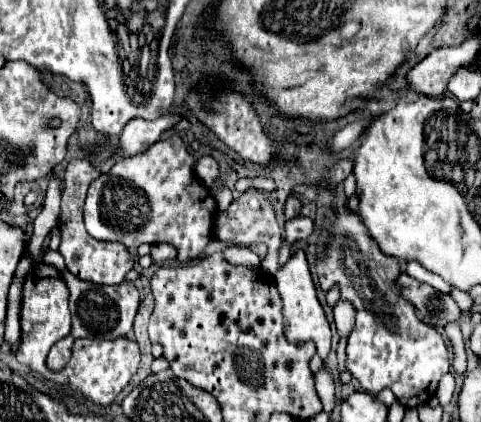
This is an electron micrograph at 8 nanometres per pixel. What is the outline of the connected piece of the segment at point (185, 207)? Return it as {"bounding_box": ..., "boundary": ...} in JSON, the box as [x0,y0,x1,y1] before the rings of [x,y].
{"bounding_box":[84,135,216,263],"boundary":[[[178,135],[154,143],[144,153],[116,161],[114,167],[102,173],[88,189],[88,197],[84,205],[84,223],[88,233],[100,241],[118,241],[126,247],[168,241],[176,245],[178,261],[188,263],[196,259],[204,251],[204,247],[212,241],[216,201],[212,193],[196,179],[192,171],[192,163],[194,157],[188,153],[184,141]]]}

